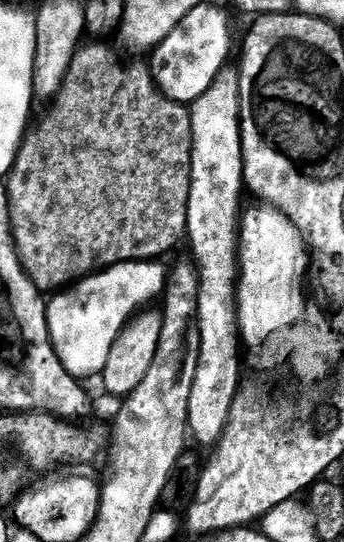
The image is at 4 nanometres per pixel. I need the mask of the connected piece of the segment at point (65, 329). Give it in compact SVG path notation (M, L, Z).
M106 270L91 274L87 278L82 278L80 282L54 293L47 302L46 320L49 322L49 334L54 352L58 354L63 368L67 368L67 372L78 380L86 380L85 378L93 378L101 374L97 366L104 369L101 358L106 358L105 350L111 352L117 337L127 325L121 321L121 318L113 318L113 322L101 322L101 306L97 306L97 290L105 290L105 286L109 286L109 278L113 278L113 274L109 274Z

